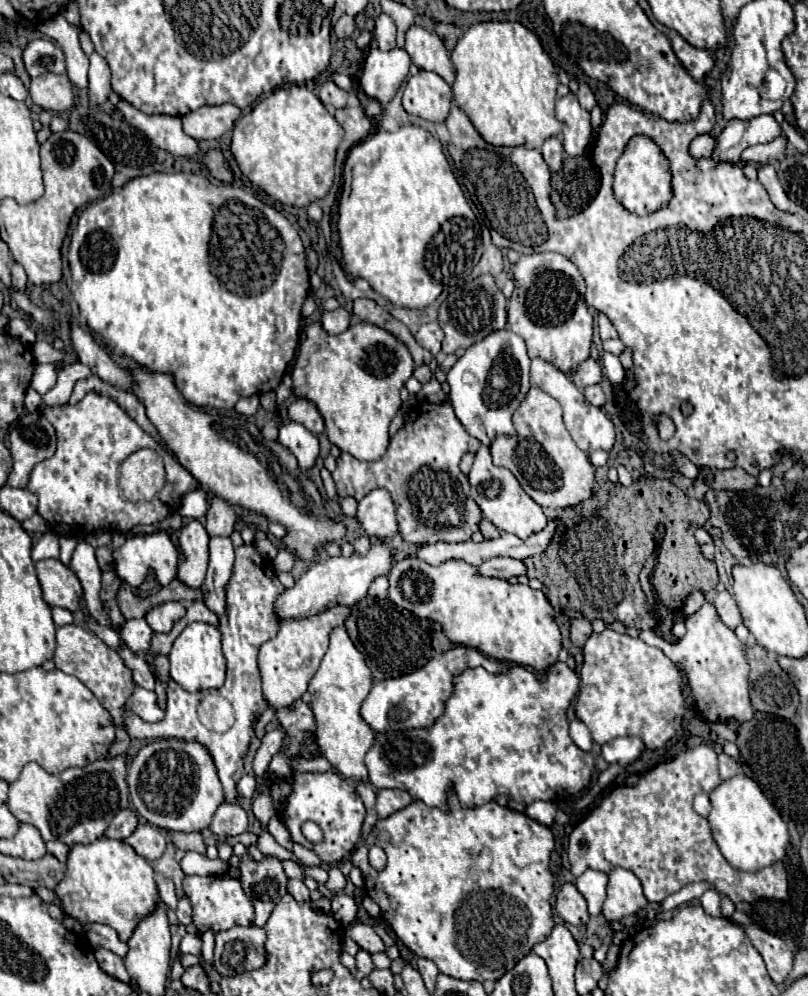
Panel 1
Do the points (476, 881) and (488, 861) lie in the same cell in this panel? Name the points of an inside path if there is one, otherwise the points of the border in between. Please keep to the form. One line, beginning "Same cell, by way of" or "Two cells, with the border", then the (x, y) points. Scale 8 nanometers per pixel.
Same cell, by way of (475, 878)

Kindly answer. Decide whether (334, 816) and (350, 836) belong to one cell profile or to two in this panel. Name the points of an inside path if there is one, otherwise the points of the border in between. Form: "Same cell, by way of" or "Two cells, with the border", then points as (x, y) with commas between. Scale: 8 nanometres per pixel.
Same cell, by way of (338, 820), (343, 823), (352, 824)

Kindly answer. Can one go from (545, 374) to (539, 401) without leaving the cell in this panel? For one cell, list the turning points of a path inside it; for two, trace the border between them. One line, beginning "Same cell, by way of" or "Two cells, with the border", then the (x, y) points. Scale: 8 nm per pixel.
Two cells, with the border (531, 385), (541, 388), (546, 394), (549, 394), (560, 403), (563, 410), (565, 427), (572, 435), (578, 448), (589, 455)

